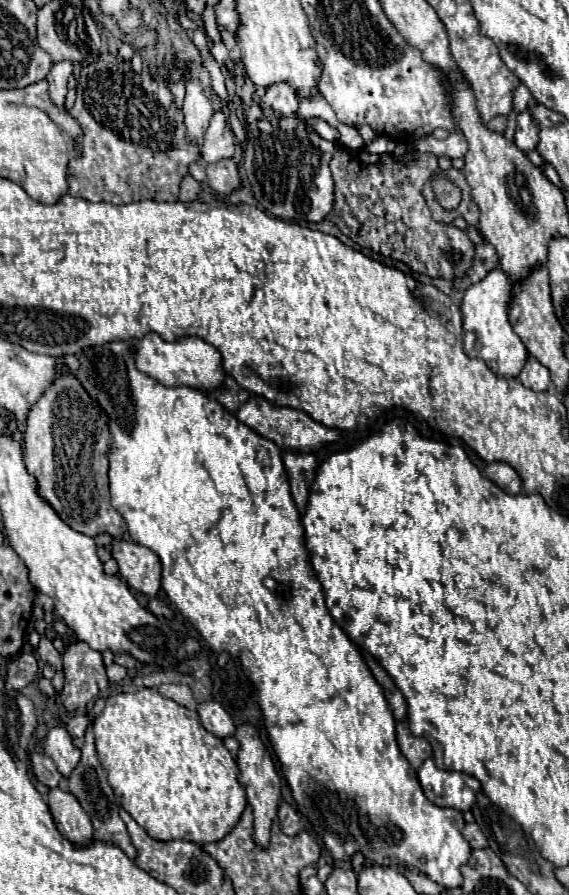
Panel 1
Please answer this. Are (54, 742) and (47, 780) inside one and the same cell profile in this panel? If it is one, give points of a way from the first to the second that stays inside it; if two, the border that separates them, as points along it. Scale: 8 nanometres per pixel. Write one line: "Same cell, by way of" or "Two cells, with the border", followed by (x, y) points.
Two cells, with the border (41, 751), (43, 753), (46, 753), (56, 763), (56, 766), (58, 767), (60, 774), (62, 774), (64, 778)

